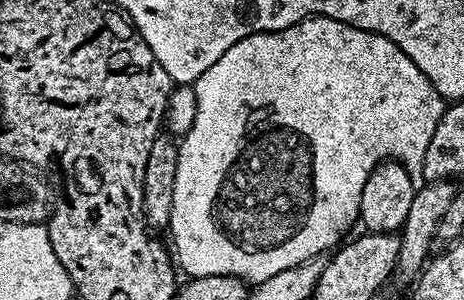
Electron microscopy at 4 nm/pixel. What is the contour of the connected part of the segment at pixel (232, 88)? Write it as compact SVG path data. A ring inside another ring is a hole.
M307 17L293 27L272 33L254 33L233 43L233 47L229 47L229 51L225 51L225 55L221 55L213 67L209 67L209 71L194 81L194 89L195 118L191 121L191 130L177 145L179 154L173 179L173 207L169 226L171 241L175 244L173 257L178 268L187 272L188 278L229 275L240 277L245 283L264 281L277 275L277 271L297 267L297 263L305 263L305 259L326 254L340 240L338 237L351 224L359 221L361 191L365 187L365 179L369 179L376 165L395 161L403 165L416 187L422 186L425 151L429 147L429 139L433 139L433 131L437 131L437 123L441 123L445 108L445 98L421 71L417 71L417 63L413 63L413 59L409 59L409 55L405 55L397 43L328 17Z

